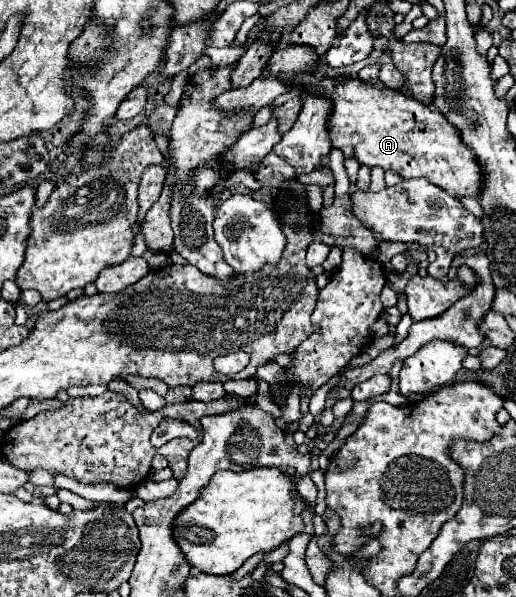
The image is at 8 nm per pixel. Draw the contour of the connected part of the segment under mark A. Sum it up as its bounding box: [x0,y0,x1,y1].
[265,45,483,199]

